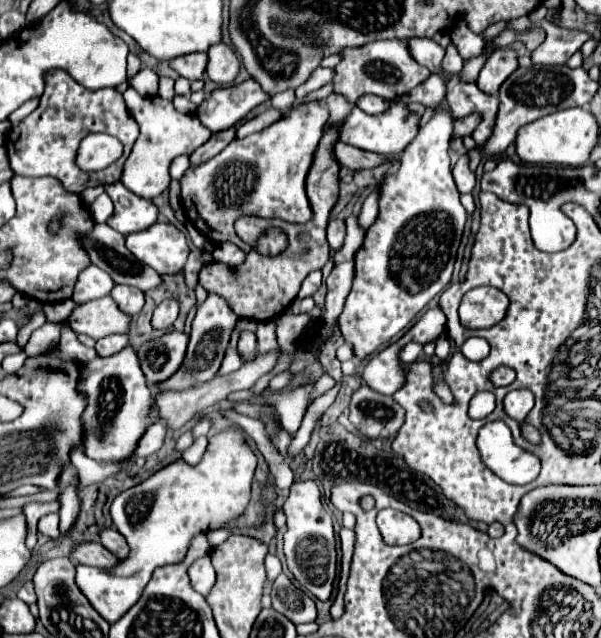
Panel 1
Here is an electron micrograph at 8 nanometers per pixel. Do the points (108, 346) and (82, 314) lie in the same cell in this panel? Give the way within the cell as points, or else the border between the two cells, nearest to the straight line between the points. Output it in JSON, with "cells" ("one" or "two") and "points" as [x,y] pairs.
{"cells":"two","points":[[97,340],[104,339],[105,337],[114,334],[128,334]]}

